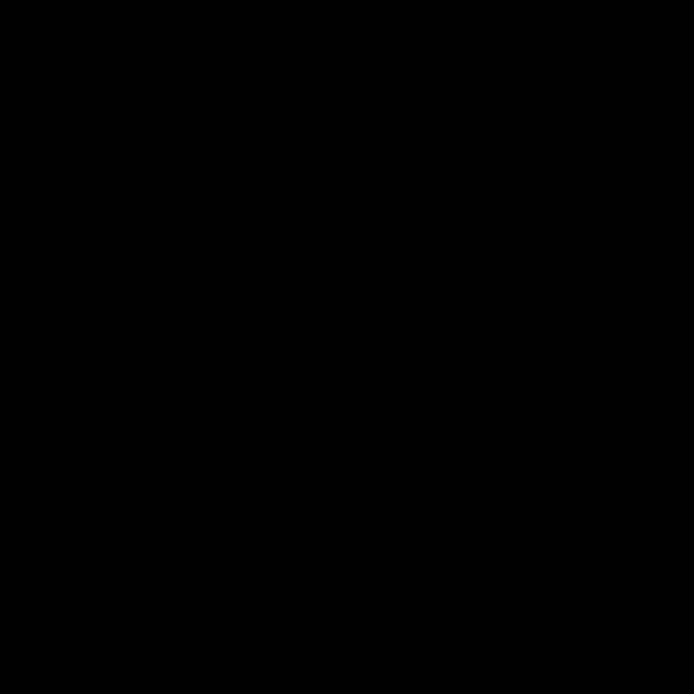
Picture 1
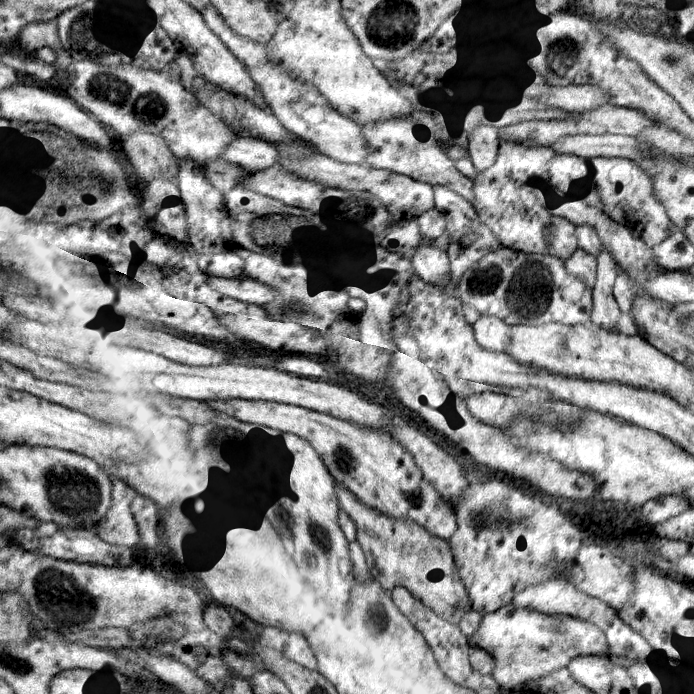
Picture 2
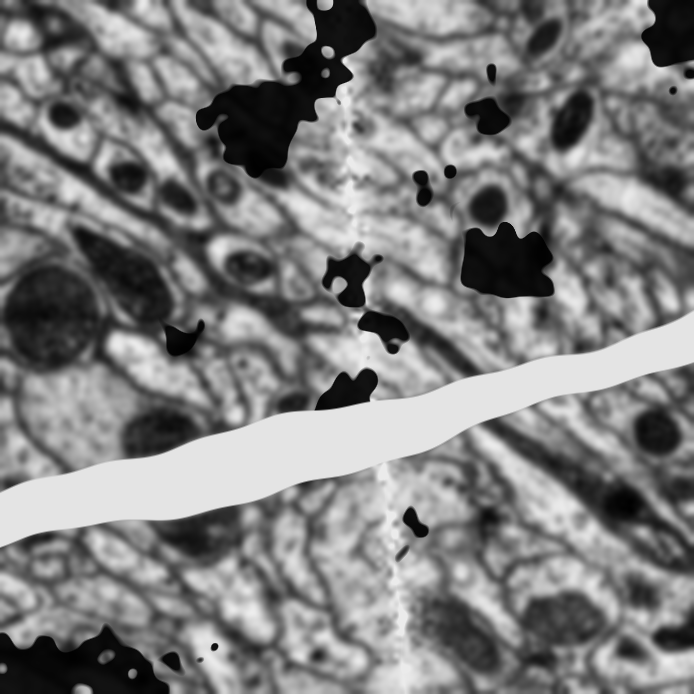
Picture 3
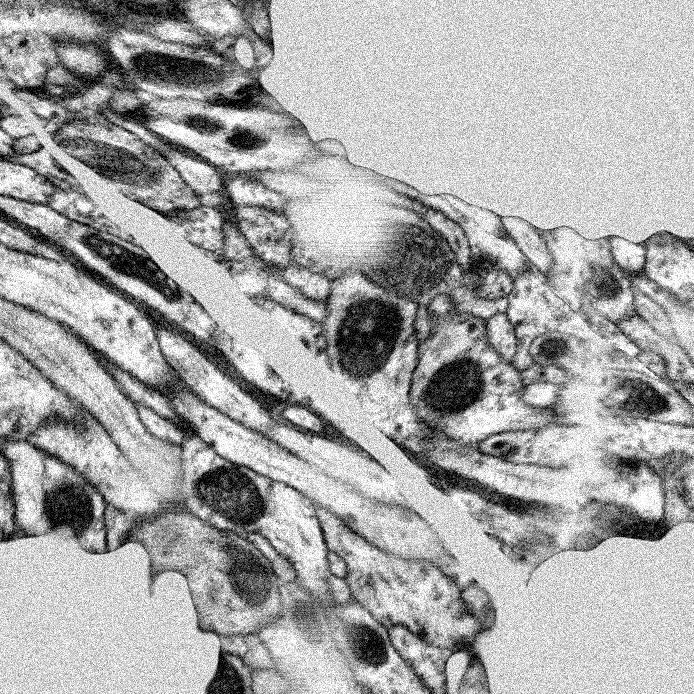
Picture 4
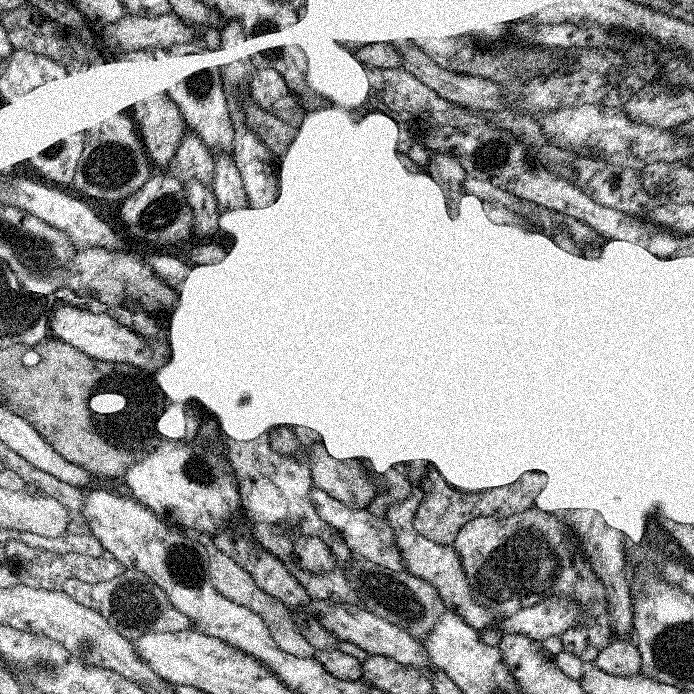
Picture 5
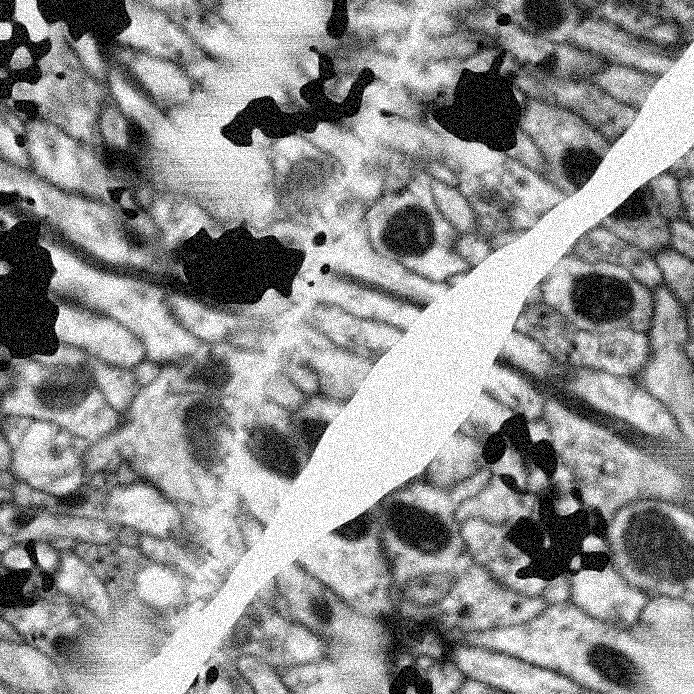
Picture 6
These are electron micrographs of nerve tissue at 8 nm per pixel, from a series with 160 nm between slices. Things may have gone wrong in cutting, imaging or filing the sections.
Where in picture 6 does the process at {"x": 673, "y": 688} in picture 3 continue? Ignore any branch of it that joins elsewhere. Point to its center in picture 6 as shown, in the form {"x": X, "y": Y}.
{"x": 662, "y": 549}

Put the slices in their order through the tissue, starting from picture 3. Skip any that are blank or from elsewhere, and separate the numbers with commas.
3, 5, 6, 4, 2

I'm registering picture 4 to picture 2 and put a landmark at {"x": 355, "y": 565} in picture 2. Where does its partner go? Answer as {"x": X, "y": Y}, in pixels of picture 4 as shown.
{"x": 354, "y": 601}

